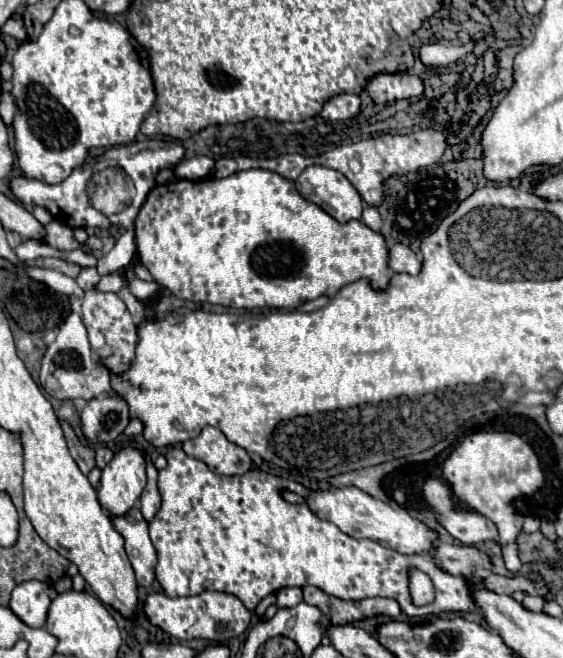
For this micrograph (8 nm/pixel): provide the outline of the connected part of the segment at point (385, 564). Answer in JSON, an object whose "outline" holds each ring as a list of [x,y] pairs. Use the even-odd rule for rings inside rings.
{"outline":[[[171,447],[165,455],[167,467],[159,471],[159,493],[163,497],[161,509],[149,523],[149,537],[157,551],[157,567],[155,577],[167,597],[181,597],[181,595],[199,595],[203,591],[223,591],[239,597],[243,605],[253,611],[257,603],[283,589],[283,587],[305,587],[315,585],[321,591],[345,599],[345,601],[359,601],[367,597],[389,597],[399,601],[401,611],[407,617],[425,617],[425,615],[439,615],[439,613],[475,613],[479,607],[471,595],[471,583],[463,575],[451,575],[439,569],[429,555],[415,555],[403,557],[393,549],[381,547],[369,539],[353,539],[339,531],[337,525],[331,521],[319,519],[307,503],[291,505],[281,499],[281,489],[295,491],[303,497],[309,495],[309,489],[297,481],[289,481],[277,475],[269,475],[259,469],[249,469],[243,475],[215,475],[203,461],[197,461],[181,447]],[[417,567],[427,573],[435,585],[435,601],[425,607],[415,607],[409,597],[409,581],[407,569]]]}

